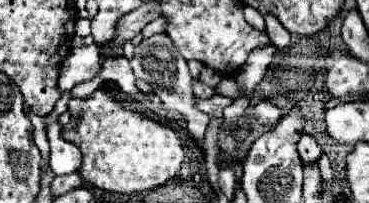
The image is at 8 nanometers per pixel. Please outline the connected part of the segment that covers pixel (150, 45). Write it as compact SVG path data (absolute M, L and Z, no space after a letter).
M154 34L148 42L140 42L136 46L136 56L130 60L130 64L132 64L132 70L134 70L136 78L146 80L152 86L154 94L160 96L162 104L168 110L176 110L186 118L190 136L192 138L202 138L206 128L208 128L210 116L196 108L196 96L192 92L192 76L188 72L188 64L180 56L180 52L176 52L176 46L172 44L170 36L168 34Z

